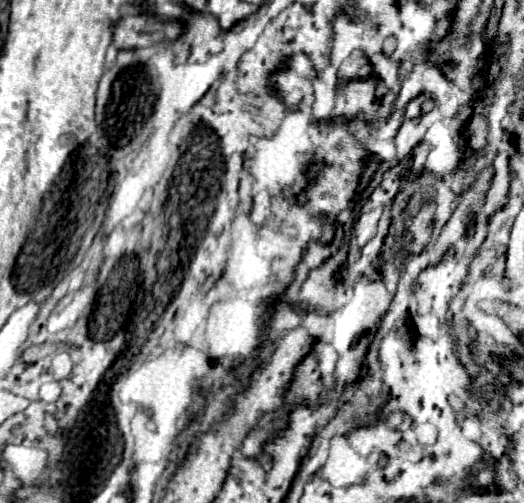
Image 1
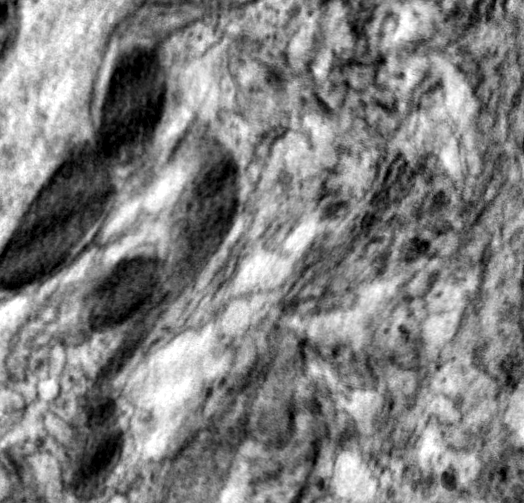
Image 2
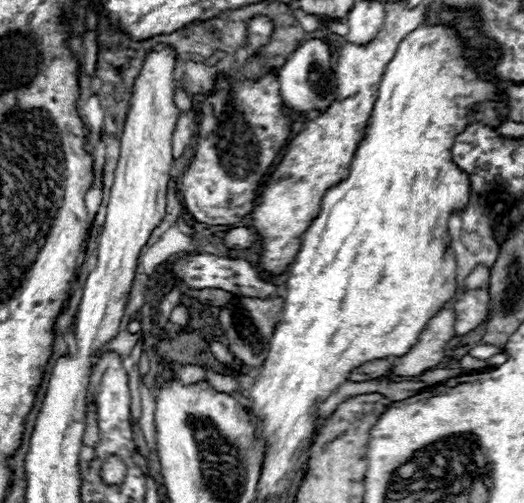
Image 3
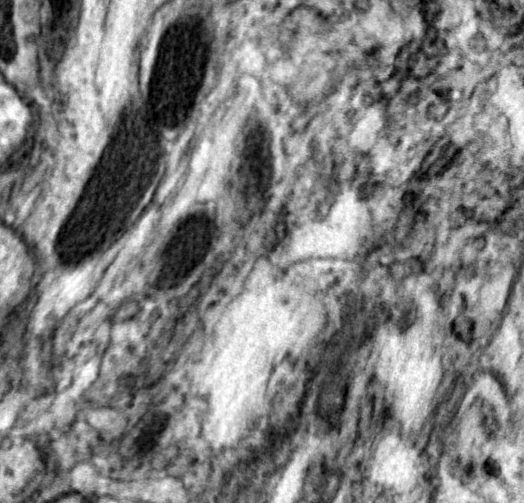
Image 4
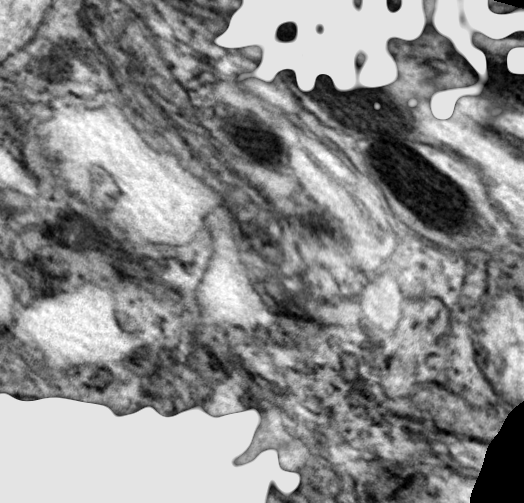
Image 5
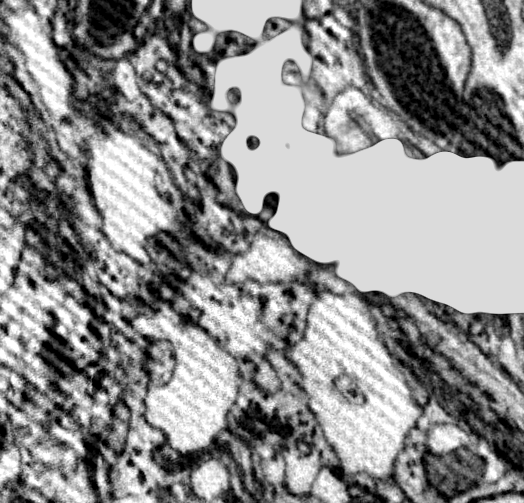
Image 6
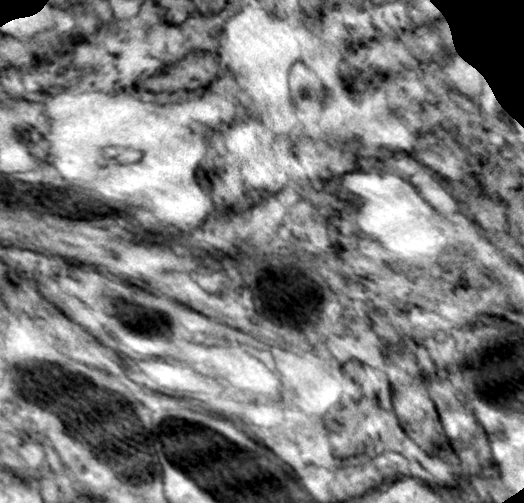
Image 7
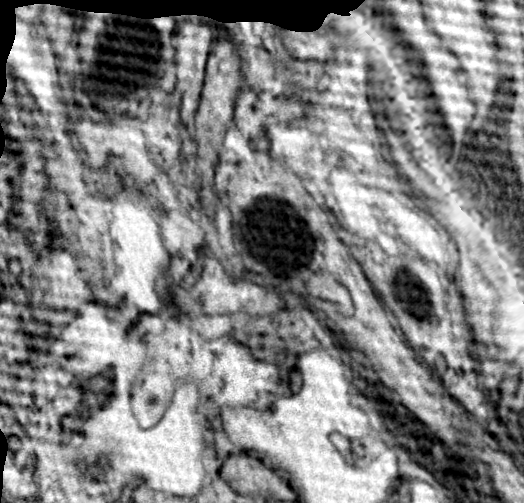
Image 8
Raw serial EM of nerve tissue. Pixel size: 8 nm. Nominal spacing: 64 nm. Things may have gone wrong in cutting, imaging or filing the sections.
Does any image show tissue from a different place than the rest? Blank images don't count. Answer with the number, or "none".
3

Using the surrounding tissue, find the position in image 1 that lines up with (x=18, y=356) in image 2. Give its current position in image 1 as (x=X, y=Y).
(x=25, y=362)

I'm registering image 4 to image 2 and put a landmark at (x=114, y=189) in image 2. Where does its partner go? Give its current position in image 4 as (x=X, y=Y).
(x=164, y=151)

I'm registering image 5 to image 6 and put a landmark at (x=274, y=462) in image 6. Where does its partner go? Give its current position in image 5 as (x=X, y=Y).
(x=13, y=232)

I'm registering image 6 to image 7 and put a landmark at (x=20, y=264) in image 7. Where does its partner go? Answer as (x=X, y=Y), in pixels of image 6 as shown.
(x=487, y=333)

